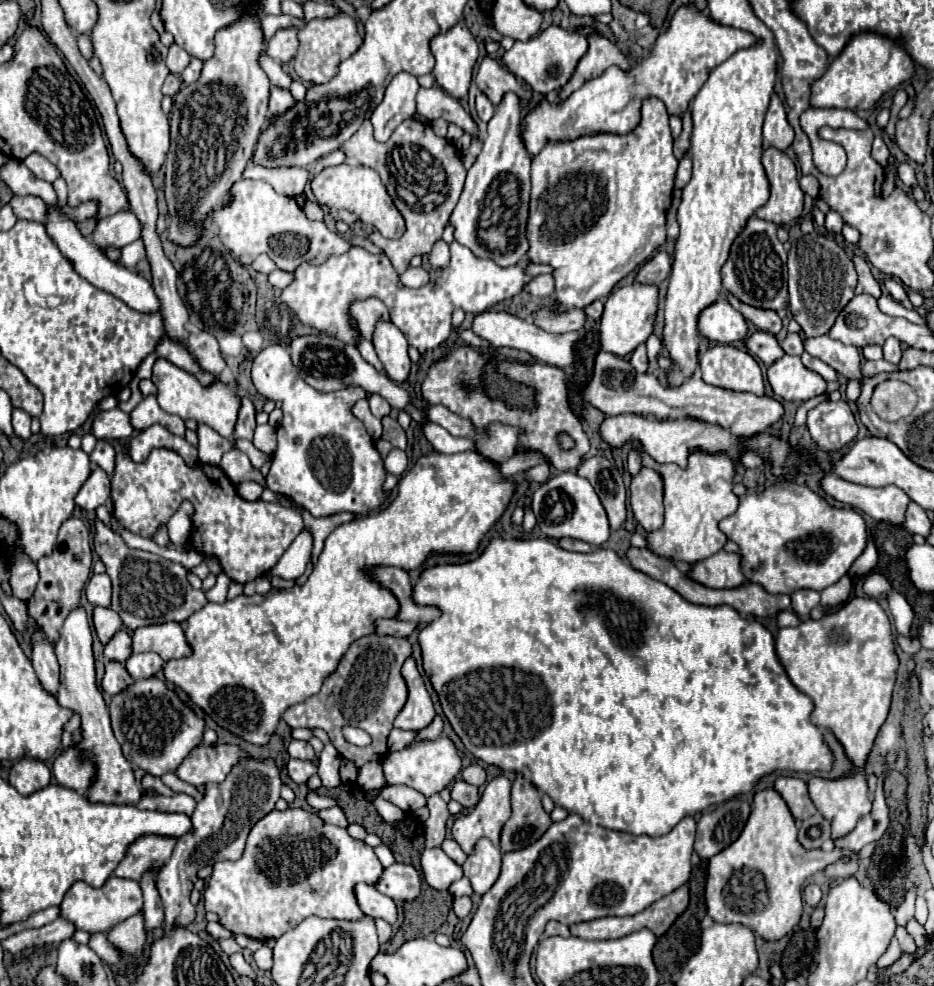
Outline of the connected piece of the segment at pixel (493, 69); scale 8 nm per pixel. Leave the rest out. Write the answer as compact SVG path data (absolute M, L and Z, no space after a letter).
M486 56L480 64L476 84L492 100L492 104L500 104L504 92L516 92L520 100L530 100L530 94L522 88L522 84L518 84L516 76L490 56Z

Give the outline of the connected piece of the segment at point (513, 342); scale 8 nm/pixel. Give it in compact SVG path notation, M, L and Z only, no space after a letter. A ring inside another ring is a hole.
M482 312L474 318L474 326L472 330L488 340L492 346L500 348L500 346L510 346L510 348L518 348L518 350L526 350L530 352L538 362L544 362L544 364L552 364L552 366L560 366L560 368L566 368L566 366L572 366L578 362L578 352L576 352L576 344L578 340L582 338L580 332L568 332L568 334L550 334L542 328L538 328L534 322L526 322L526 320L520 320L516 316L510 316L506 312Z

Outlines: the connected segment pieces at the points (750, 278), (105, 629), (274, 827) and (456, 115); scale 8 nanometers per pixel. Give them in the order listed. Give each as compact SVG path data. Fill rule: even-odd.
M752 216L744 228L744 232L734 240L730 258L722 268L722 284L724 288L740 302L766 308L766 310L780 310L788 304L788 270L786 270L786 250L782 242L776 238L776 224L766 222L762 218Z
M96 606L92 620L94 620L94 628L96 628L96 634L98 634L98 638L100 638L102 644L108 644L110 638L112 638L118 630L122 630L122 620L120 620L120 616L118 616L114 610L110 610L110 608L100 608L100 606Z
M288 808L284 812L274 810L264 816L264 820L254 824L248 836L244 856L236 862L216 862L212 868L214 872L204 890L206 910L216 912L220 916L220 924L232 934L244 934L256 940L280 938L310 916L338 920L362 918L364 914L356 902L354 886L358 882L376 884L384 870L372 846L362 840L354 840L344 828L326 824L316 814L300 808ZM322 836L328 838L334 854L304 880L282 880L280 866L272 860L280 860L278 854L284 852L284 846L306 838L312 842Z
M432 86L432 88L420 88L418 90L418 112L428 118L444 118L446 122L454 122L456 126L464 128L468 134L478 134L478 128L472 120L472 116L462 108L462 104L448 96L444 90Z

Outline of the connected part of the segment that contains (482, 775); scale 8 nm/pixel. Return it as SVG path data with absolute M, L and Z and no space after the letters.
M472 764L472 766L462 770L462 780L468 784L474 784L474 786L482 786L486 782L486 772L482 766Z

